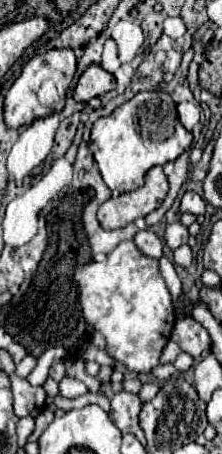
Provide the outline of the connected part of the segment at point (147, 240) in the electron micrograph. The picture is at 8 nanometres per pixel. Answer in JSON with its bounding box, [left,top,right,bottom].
[135,228,163,260]

